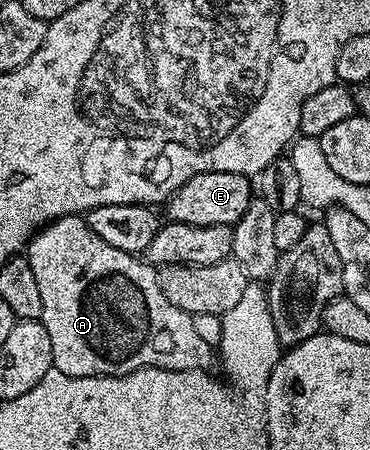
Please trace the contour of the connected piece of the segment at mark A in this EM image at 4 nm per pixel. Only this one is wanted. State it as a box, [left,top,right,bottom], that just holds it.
[27,215,215,376]

